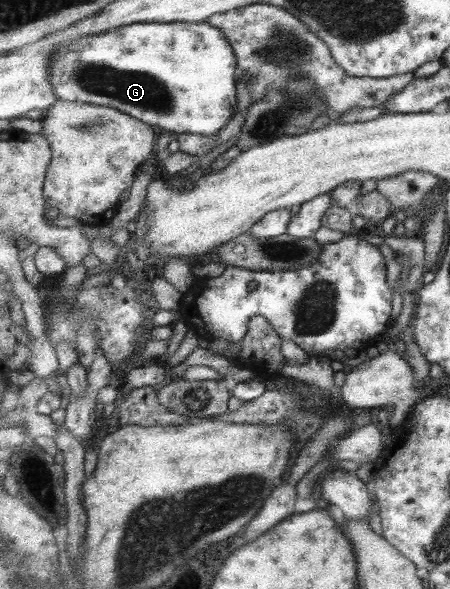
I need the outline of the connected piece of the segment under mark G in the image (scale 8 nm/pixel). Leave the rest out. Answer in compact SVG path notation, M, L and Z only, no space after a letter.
M208 21L132 23L62 45L51 61L58 100L114 107L178 133L216 135L237 115L235 48Z

